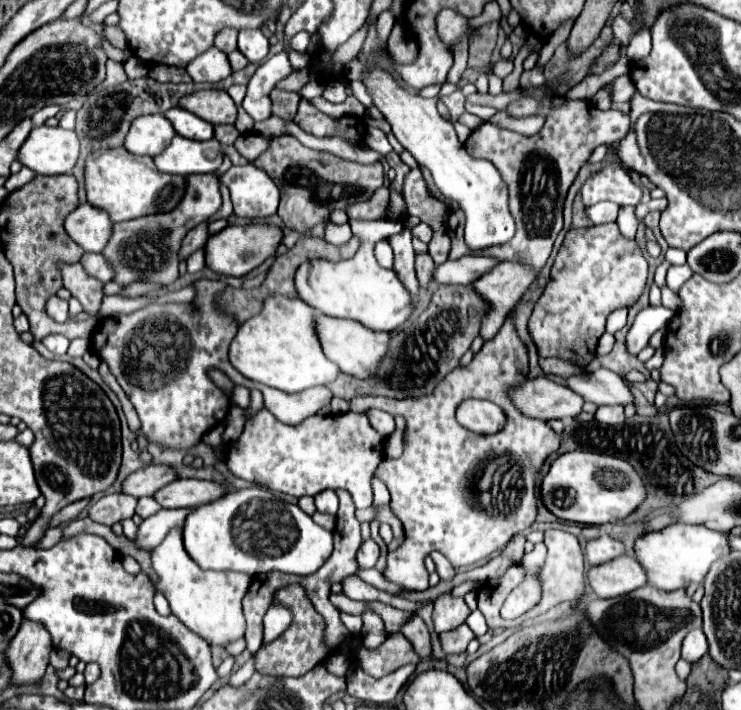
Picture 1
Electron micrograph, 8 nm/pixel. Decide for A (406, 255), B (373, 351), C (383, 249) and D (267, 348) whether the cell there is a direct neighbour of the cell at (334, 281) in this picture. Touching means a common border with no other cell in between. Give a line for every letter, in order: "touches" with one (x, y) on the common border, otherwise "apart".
A: touches (403, 284)
B: touches (355, 321)
C: touches (381, 266)
D: touches (308, 304)

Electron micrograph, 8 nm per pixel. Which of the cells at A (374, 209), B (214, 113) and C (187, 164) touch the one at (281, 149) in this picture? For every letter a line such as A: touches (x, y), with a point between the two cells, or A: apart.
A: touches (368, 199)
B: apart
C: apart

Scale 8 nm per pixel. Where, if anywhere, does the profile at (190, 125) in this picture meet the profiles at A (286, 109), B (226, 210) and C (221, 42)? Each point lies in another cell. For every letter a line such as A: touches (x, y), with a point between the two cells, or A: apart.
A: apart
B: apart
C: apart

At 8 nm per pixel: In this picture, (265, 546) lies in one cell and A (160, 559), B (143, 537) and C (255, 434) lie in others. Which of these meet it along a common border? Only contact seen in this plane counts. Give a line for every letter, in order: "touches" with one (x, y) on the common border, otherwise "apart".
A: touches (202, 567)
B: touches (185, 518)
C: touches (265, 487)

